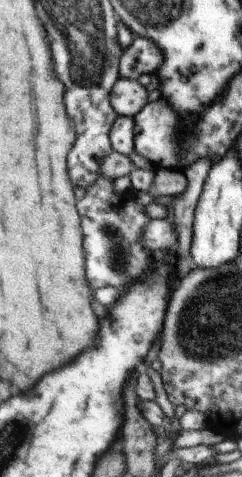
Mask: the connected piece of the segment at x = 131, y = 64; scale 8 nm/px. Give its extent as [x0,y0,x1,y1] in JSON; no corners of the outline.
[119,36,162,79]

